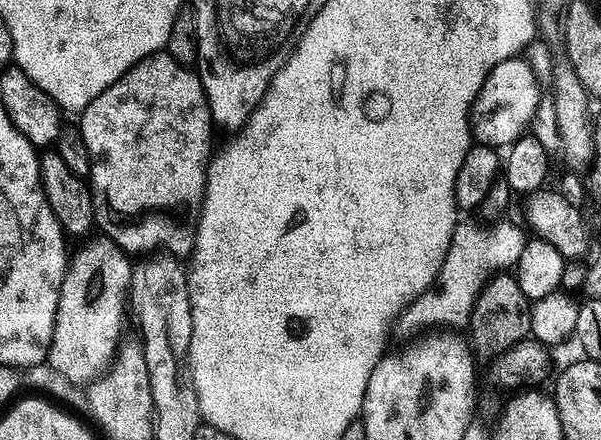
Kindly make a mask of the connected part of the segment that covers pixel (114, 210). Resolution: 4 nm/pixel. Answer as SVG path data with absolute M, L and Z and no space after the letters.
M165 52L151 54L133 68L129 68L129 72L125 72L125 76L121 76L121 80L117 80L109 88L105 88L105 92L101 92L101 96L97 96L97 100L93 100L93 104L86 106L78 118L77 129L79 135L83 137L85 148L89 148L89 156L91 157L89 185L91 187L91 203L95 209L94 225L100 226L103 229L100 231L106 237L114 240L122 250L126 250L131 256L152 249L152 247L150 248L151 242L147 238L155 238L156 244L159 245L156 247L176 256L190 255L191 248L195 245L195 225L199 223L199 212L203 209L203 189L207 183L207 163L213 157L213 149L211 150L213 123L205 96L205 88L201 84L198 73L191 66L183 66L177 60L173 60L173 56L169 56Z

